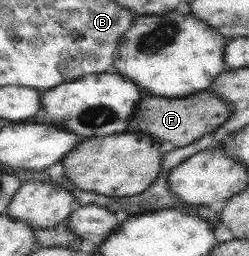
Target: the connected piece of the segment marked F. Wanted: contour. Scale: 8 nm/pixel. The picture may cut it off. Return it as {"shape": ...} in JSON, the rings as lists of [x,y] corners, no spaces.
{"shape":[[[209,89],[186,96],[185,98],[164,98],[143,95],[135,107],[134,115],[127,125],[127,131],[147,134],[155,141],[169,142],[175,148],[184,147],[197,142],[202,135],[215,131],[231,111],[227,110],[227,103],[219,100]]]}

